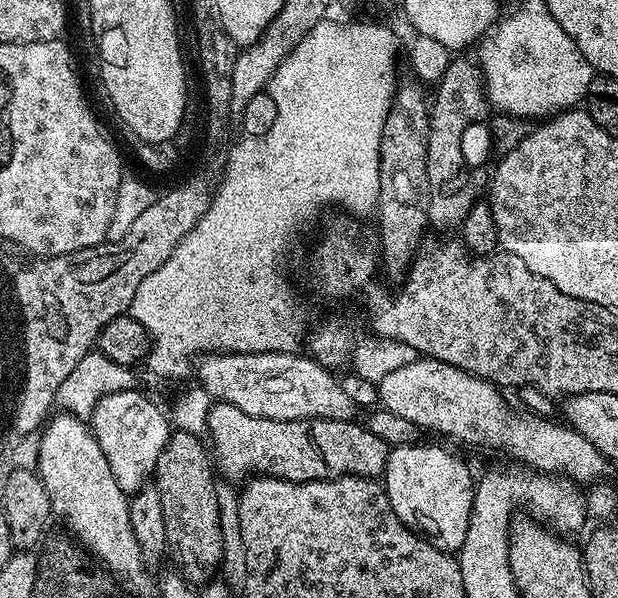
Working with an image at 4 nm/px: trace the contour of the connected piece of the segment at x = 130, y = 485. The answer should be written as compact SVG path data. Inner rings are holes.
M140 389L124 390L103 396L91 415L91 429L97 437L99 448L103 448L103 456L107 456L107 464L111 464L111 472L115 475L115 484L125 494L137 493L142 486L150 481L151 475L157 469L157 461L167 444L171 433L171 422L166 411L161 411L149 398L144 398Z

